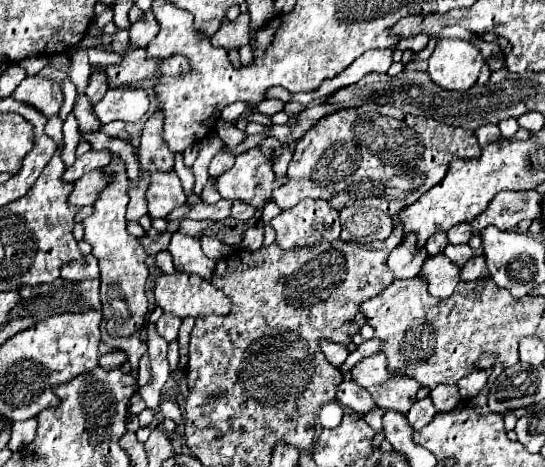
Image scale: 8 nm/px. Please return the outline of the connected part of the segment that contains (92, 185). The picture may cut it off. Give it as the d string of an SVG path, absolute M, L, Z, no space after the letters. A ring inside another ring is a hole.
M101 170L87 172L75 182L67 198L69 206L77 206L77 208L91 206L97 200L97 194L101 194L101 186L105 186L105 174L101 174Z

